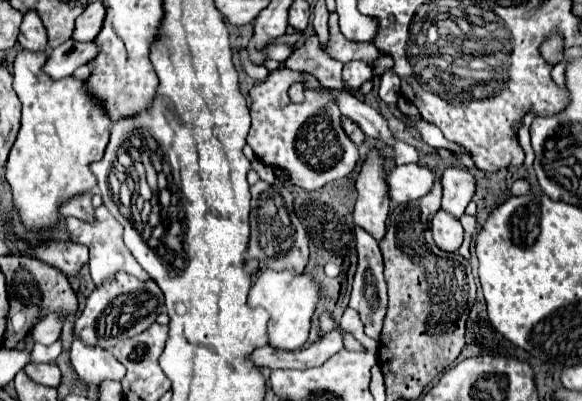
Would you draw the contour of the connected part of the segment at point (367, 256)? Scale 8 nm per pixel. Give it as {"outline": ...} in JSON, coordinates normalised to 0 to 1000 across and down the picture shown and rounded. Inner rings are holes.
{"outline":[[[612,569],[612,623],[615,623],[615,673],[608,688],[608,718],[601,738],[601,768],[608,768],[619,783],[619,798],[625,803],[629,833],[643,848],[653,843],[656,828],[656,803],[663,788],[667,768],[667,733],[663,733],[663,703],[660,703],[660,658],[656,658],[656,633],[643,594],[636,584],[625,584],[622,574]]]}

